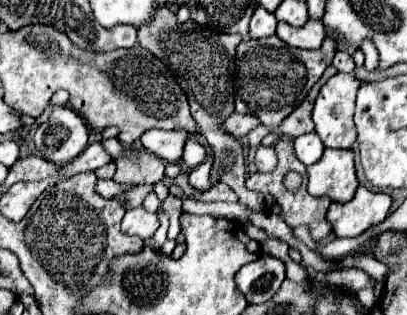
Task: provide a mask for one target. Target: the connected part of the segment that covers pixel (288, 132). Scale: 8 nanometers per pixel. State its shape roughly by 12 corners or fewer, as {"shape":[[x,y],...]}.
{"shape":[[329,67],[305,101],[277,127],[285,137],[313,131],[311,111],[321,85],[337,73]]}

